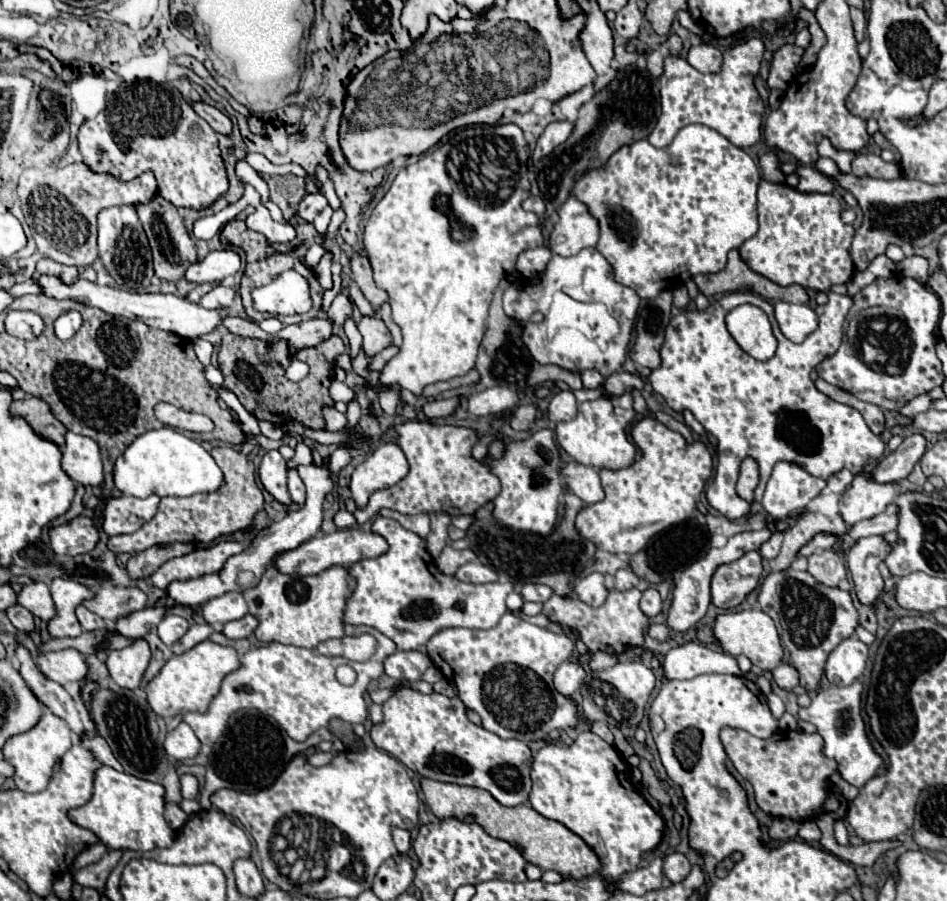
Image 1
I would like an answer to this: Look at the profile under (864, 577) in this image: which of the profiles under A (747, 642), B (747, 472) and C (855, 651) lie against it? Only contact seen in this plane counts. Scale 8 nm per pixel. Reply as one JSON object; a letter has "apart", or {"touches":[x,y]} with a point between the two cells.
{"A":"apart","B":"apart","C":"apart"}

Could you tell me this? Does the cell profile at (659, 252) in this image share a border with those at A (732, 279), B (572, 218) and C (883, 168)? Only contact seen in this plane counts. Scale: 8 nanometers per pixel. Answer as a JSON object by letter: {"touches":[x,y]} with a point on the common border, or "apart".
{"A":{"touches":[717,271]},"B":{"touches":[590,216]},"C":"apart"}

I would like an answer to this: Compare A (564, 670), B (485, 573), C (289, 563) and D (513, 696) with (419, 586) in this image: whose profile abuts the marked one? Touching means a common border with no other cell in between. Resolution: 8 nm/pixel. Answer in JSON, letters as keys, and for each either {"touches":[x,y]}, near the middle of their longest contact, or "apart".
{"A":"apart","B":{"touches":[471,582]},"C":{"touches":[378,555]},"D":{"touches":[463,627]}}

